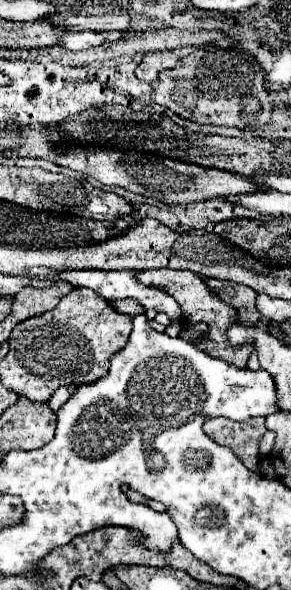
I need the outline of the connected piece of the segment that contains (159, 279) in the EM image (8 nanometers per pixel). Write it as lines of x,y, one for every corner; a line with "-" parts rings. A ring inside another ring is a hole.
156,269
156,271
138,271
136,273
136,279
144,285
152,285
156,289
162,289
166,293
170,293
180,305
182,305
182,311
184,311
184,321
188,325
194,325
198,321
204,321
208,323
208,337
200,343
196,343
198,349
204,349
208,355
212,357
218,357
218,359
224,359
228,361
230,365
234,367
246,367
246,361
250,357
250,353
254,351
252,345
230,345
228,339
226,339
226,329
236,323
236,311
232,311
232,307
228,307
224,301
216,299
216,295
208,289
208,285
204,283
204,279
192,271
176,271
176,269

